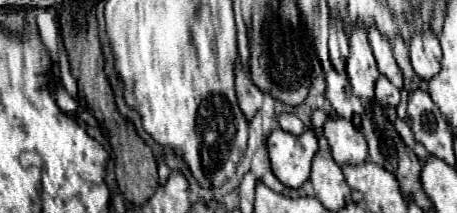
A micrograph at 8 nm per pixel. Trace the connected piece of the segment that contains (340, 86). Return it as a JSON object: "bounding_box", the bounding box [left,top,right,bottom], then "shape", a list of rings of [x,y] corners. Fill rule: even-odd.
{"bounding_box":[325,68,353,118],"shape":[[[333,68],[331,72],[327,72],[327,92],[325,98],[331,102],[331,106],[337,110],[337,114],[341,118],[351,118],[353,114],[353,104],[351,104],[351,84],[347,78],[347,72],[337,72],[337,68]]]}

